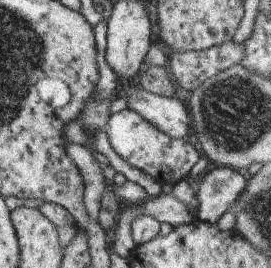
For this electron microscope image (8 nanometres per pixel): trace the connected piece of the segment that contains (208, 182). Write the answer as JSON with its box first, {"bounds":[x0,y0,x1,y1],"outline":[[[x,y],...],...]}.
{"bounds":[194,166,246,224],"outline":[[[225,166],[210,167],[199,178],[200,183],[194,183],[198,199],[196,217],[215,224],[244,193],[246,180],[233,168]]]}

